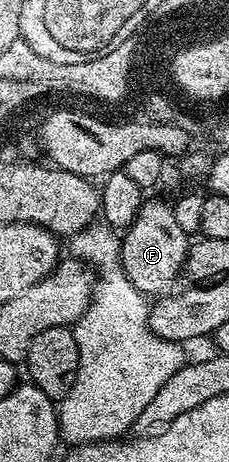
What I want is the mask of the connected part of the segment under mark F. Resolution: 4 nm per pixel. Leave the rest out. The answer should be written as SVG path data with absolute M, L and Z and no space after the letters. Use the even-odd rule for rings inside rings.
M144 199L139 216L125 229L121 236L119 245L119 261L133 286L148 298L158 298L169 296L176 291L175 279L181 276L187 263L187 253L189 251L189 234L181 230L177 223L177 218L173 218L173 207L170 203L166 204L163 200Z

